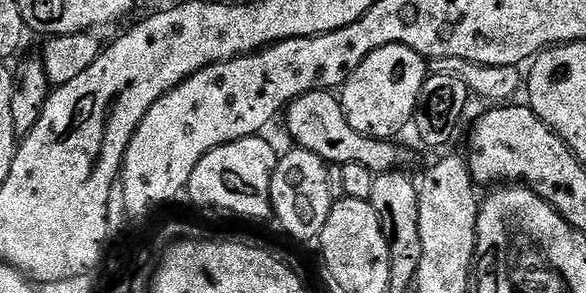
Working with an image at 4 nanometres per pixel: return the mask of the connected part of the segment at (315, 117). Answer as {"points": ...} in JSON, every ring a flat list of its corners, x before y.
{"points":[[310,91,301,97,297,97,292,103,287,104,285,108,285,119,287,115,287,131,296,139,298,146,304,151,313,153,321,157,328,165,365,165,365,169,375,172,376,175,384,175,390,171,403,171,411,163,411,151,407,147,398,147,395,141,384,141,375,139,371,135,362,135,357,133,349,125,349,121,343,112,343,104,338,98,334,99,331,91]]}

